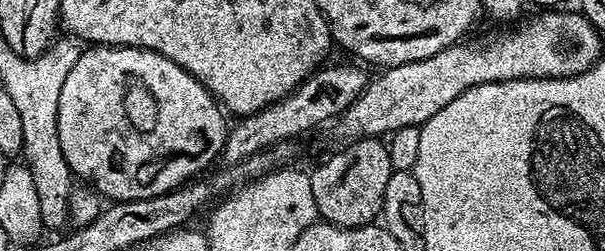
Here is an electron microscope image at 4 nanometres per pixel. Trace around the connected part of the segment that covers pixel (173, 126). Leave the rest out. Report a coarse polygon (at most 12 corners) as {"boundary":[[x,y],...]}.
{"boundary":[[93,45],[58,144],[112,202],[203,175],[230,129],[166,56]]}

